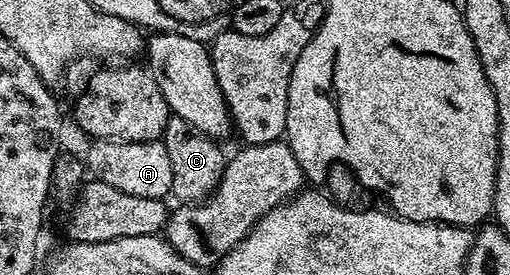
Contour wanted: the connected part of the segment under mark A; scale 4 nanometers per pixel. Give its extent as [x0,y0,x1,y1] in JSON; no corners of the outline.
[84,139,172,199]

